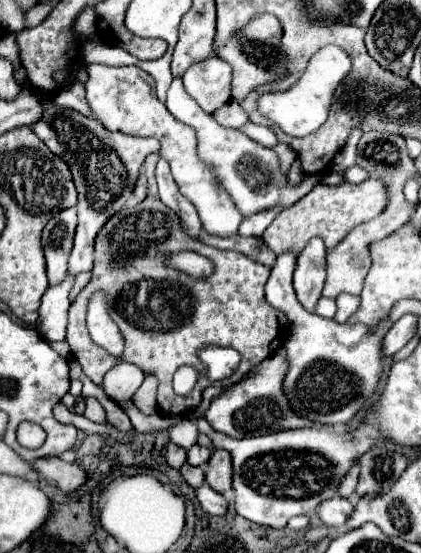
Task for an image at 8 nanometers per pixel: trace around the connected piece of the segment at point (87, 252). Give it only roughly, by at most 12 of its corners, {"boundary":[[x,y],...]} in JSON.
{"boundary":[[42,100],[32,130],[78,188],[70,274],[126,206],[156,138]]}

